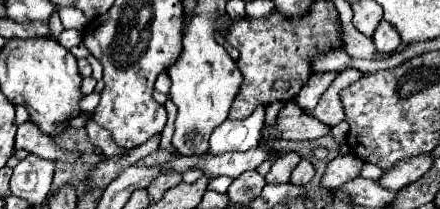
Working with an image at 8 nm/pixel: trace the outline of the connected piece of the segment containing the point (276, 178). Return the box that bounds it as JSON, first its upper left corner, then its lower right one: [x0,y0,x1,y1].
[259,140,301,184]

